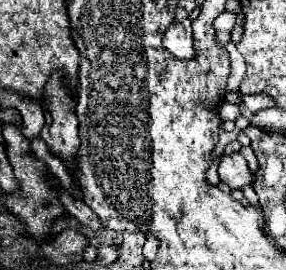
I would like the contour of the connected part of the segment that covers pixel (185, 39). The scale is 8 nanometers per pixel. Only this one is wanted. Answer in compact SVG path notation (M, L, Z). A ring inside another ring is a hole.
M186 19L182 23L172 23L162 39L164 47L178 59L190 59L194 57L194 45L192 45L192 21Z

